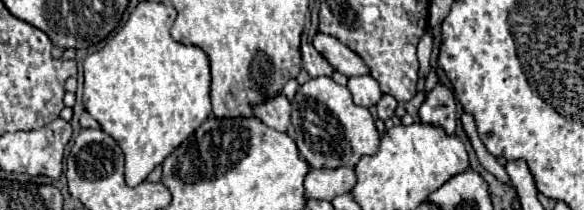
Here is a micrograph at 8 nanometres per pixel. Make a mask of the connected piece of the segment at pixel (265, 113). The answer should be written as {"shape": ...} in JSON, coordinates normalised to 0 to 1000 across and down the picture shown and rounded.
{"shape":[[[471,452],[450,490],[440,490],[433,510],[433,548],[447,567],[457,605],[467,605],[474,624],[491,624],[495,605],[495,548],[498,548],[498,500],[488,452]]]}

